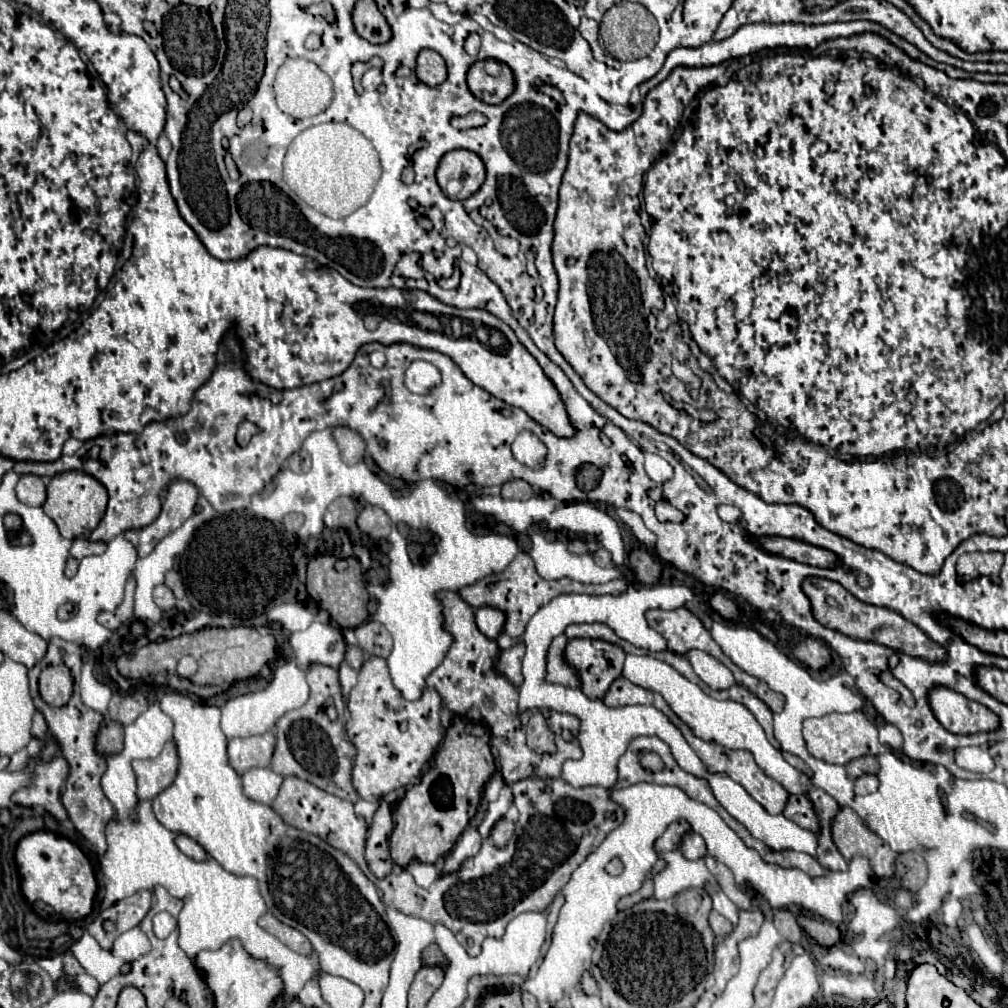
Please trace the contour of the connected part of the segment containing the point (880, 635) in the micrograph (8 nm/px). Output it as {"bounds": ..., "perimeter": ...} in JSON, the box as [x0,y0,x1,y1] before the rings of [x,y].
{"bounds":[802,576,946,662],"perimeter":[[[810,576],[810,578],[804,578],[802,592],[808,596],[808,600],[812,604],[814,618],[826,628],[838,630],[838,632],[852,636],[852,638],[858,638],[858,640],[878,642],[878,644],[884,644],[892,650],[904,652],[908,656],[918,656],[918,658],[932,660],[932,662],[942,660],[946,656],[944,648],[938,646],[936,642],[932,642],[918,626],[914,626],[912,622],[904,620],[900,614],[896,614],[888,608],[878,608],[878,606],[870,606],[870,604],[860,602],[838,582],[818,578],[818,576]]]}

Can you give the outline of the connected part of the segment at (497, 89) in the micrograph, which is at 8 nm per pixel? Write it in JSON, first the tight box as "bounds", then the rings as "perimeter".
{"bounds":[468,62,514,104],"perimeter":[[[474,62],[468,70],[468,88],[470,92],[486,102],[486,104],[500,104],[504,102],[514,90],[514,76],[506,64],[500,64],[500,76],[490,76],[484,70],[484,62]]]}

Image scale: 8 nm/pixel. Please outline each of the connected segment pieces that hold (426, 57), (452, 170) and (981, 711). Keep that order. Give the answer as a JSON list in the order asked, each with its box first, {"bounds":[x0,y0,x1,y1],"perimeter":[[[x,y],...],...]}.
[{"bounds":[416,50,446,86],"perimeter":[[[422,50],[418,54],[416,76],[420,82],[428,86],[440,86],[446,80],[446,62],[434,50]]]},{"bounds":[436,150,484,200],"perimeter":[[[450,150],[442,156],[438,170],[436,170],[438,186],[446,194],[448,180],[458,180],[462,190],[454,196],[456,200],[464,200],[472,196],[484,182],[484,164],[478,154],[470,150]]]},{"bounds":[928,686,998,734],"perimeter":[[[934,686],[928,694],[928,704],[938,722],[952,734],[978,734],[998,728],[994,712],[952,688]]]}]

